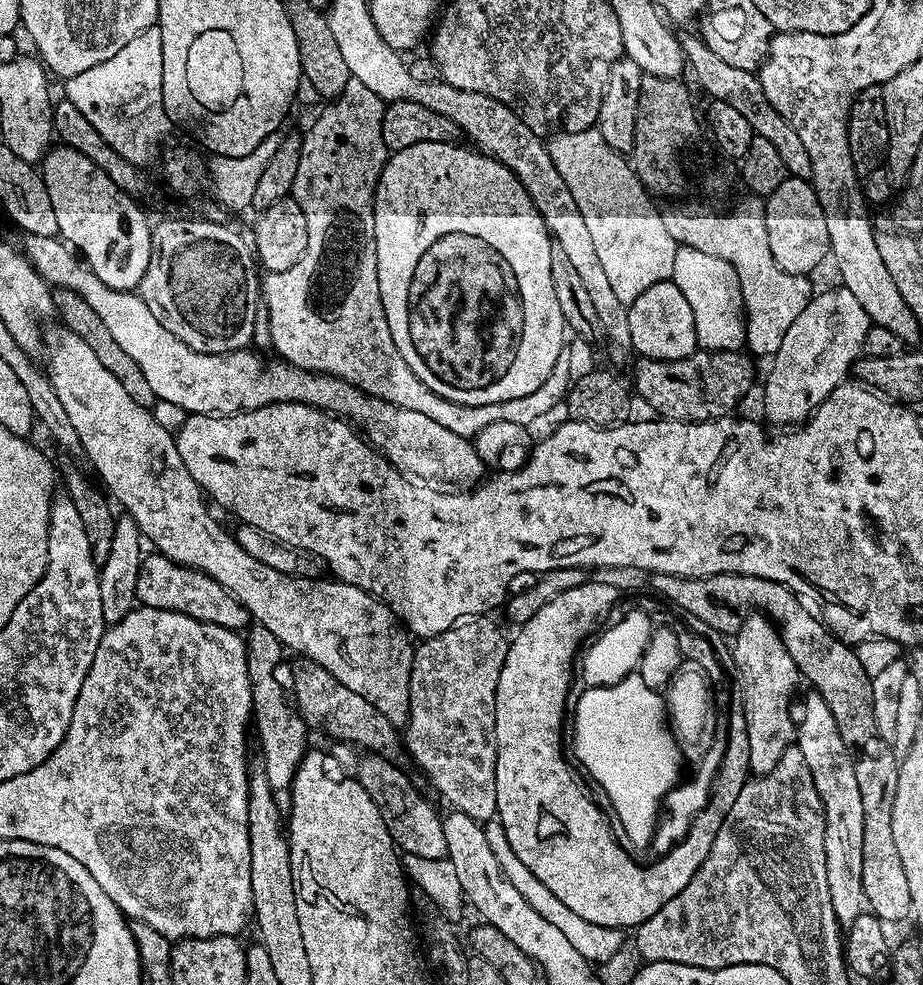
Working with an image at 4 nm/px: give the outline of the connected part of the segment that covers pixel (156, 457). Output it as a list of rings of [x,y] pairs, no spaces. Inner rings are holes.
[[[45,327],[42,332],[42,348],[43,351],[48,351],[48,368],[46,367],[46,375],[48,381],[54,386],[54,394],[58,394],[58,398],[62,401],[62,406],[66,406],[66,415],[70,417],[70,423],[74,425],[74,430],[78,430],[78,438],[84,447],[84,456],[86,460],[96,467],[96,472],[100,475],[99,483],[105,484],[108,487],[107,495],[111,497],[117,505],[121,504],[123,511],[136,523],[140,530],[141,537],[147,543],[152,543],[157,553],[166,558],[170,558],[176,564],[183,564],[185,568],[194,568],[197,572],[205,572],[210,578],[214,578],[214,582],[218,582],[229,594],[246,611],[249,617],[255,623],[266,626],[266,630],[270,630],[270,634],[274,634],[274,638],[278,638],[278,642],[292,648],[301,657],[308,657],[316,663],[320,663],[322,667],[338,679],[344,686],[350,687],[357,694],[362,694],[363,698],[372,702],[378,710],[382,710],[382,714],[386,716],[393,724],[400,726],[405,723],[408,716],[408,687],[410,686],[410,670],[412,669],[412,657],[414,655],[414,644],[410,639],[409,633],[405,631],[396,615],[392,613],[392,609],[384,604],[376,597],[372,596],[366,590],[362,590],[353,584],[345,584],[342,580],[335,578],[327,578],[328,580],[314,580],[311,575],[302,576],[287,576],[278,570],[270,570],[270,566],[266,566],[262,562],[258,562],[254,558],[250,558],[250,554],[246,554],[246,550],[242,550],[242,546],[237,542],[235,535],[231,531],[227,532],[214,517],[208,513],[208,508],[204,505],[205,497],[202,495],[200,483],[190,474],[190,470],[184,468],[182,458],[178,454],[178,446],[176,445],[176,437],[171,431],[164,429],[155,421],[153,413],[147,408],[138,406],[138,402],[134,402],[134,398],[130,398],[130,394],[126,394],[126,389],[122,386],[122,382],[118,382],[118,378],[114,378],[114,374],[110,374],[110,370],[106,370],[106,366],[102,366],[102,362],[98,359],[98,354],[94,354],[94,350],[90,350],[90,346],[86,346],[86,342],[77,334],[71,327],[65,328],[48,328]]]

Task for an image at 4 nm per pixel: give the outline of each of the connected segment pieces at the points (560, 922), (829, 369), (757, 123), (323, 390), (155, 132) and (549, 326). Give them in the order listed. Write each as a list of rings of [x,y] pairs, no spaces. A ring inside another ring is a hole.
[[[499,819],[485,820],[483,826],[486,842],[490,842],[490,850],[494,850],[494,858],[498,858],[498,866],[502,870],[502,874],[514,885],[518,894],[522,894],[522,898],[526,898],[526,902],[530,902],[530,906],[534,906],[534,910],[538,910],[538,914],[542,914],[542,918],[546,918],[546,922],[551,922],[570,941],[570,946],[574,946],[574,950],[578,950],[578,954],[582,954],[584,960],[599,966],[619,954],[625,936],[621,929],[598,926],[598,922],[586,922],[586,918],[574,914],[574,910],[570,910],[570,906],[566,906],[566,902],[562,902],[562,898],[555,896],[546,885],[538,882],[538,878],[534,878],[530,866],[525,866],[518,859],[518,854],[514,854],[514,850],[510,850],[510,842],[506,842],[506,834]]]
[[[836,286],[829,292],[817,291],[813,295],[806,310],[802,310],[802,314],[794,318],[790,330],[786,330],[786,338],[782,338],[782,346],[778,346],[776,355],[771,357],[772,369],[764,380],[764,412],[774,423],[780,424],[776,426],[799,426],[805,423],[816,407],[849,379],[853,364],[864,351],[866,334],[872,329],[872,325],[862,304],[843,286]]]
[[[684,30],[679,33],[680,45],[684,51],[684,59],[690,72],[700,79],[700,84],[709,93],[711,99],[718,102],[726,102],[734,106],[734,110],[742,113],[742,118],[750,122],[750,130],[753,136],[766,138],[774,150],[778,150],[778,158],[782,158],[782,166],[785,173],[793,180],[811,181],[812,171],[810,170],[810,154],[798,138],[798,133],[774,106],[770,106],[770,98],[766,98],[766,90],[762,90],[762,82],[756,72],[737,70],[735,66],[729,66],[719,54],[714,54],[710,46],[699,35],[694,36],[693,31]]]
[[[29,235],[23,239],[24,257],[32,263],[34,270],[38,270],[40,277],[53,289],[77,292],[84,299],[81,300],[83,307],[94,310],[94,314],[106,322],[106,330],[110,330],[114,342],[118,342],[118,346],[138,362],[138,370],[146,374],[146,382],[150,382],[150,390],[154,390],[157,400],[174,402],[188,414],[202,416],[234,416],[267,404],[309,404],[311,408],[321,408],[351,422],[376,451],[409,477],[424,482],[449,480],[452,486],[472,486],[485,475],[484,462],[469,437],[446,430],[446,426],[434,422],[434,418],[426,418],[426,414],[418,414],[418,410],[409,405],[391,404],[366,394],[342,378],[295,368],[287,360],[271,358],[264,361],[260,357],[263,355],[256,350],[226,354],[195,352],[174,338],[174,334],[150,314],[150,306],[146,306],[135,291],[106,286],[106,282],[78,259],[77,253],[63,239]]]
[[[153,26],[142,30],[138,38],[130,38],[114,58],[106,58],[106,62],[98,62],[98,66],[90,66],[90,70],[82,70],[82,74],[74,74],[63,81],[66,99],[74,102],[86,122],[90,122],[106,143],[131,164],[148,166],[164,135],[170,131],[168,115],[162,106],[162,78],[159,74],[136,76],[132,69],[159,70],[161,66],[162,34],[159,27]],[[120,68],[128,68],[124,80],[120,77]]]
[[[418,142],[406,150],[391,153],[376,185],[374,222],[370,232],[379,240],[380,270],[377,282],[394,346],[410,370],[414,370],[414,374],[422,378],[430,390],[434,390],[434,394],[455,404],[486,406],[506,402],[510,398],[526,398],[526,394],[534,394],[534,390],[544,387],[546,378],[550,378],[550,370],[554,370],[554,362],[558,362],[558,354],[565,351],[566,325],[562,310],[558,310],[558,298],[554,298],[554,282],[550,278],[550,250],[554,241],[530,194],[526,194],[522,182],[518,182],[516,175],[505,164],[475,147],[460,146],[456,142]]]

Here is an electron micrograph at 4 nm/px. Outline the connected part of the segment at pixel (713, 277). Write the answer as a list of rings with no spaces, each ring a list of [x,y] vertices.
[[[680,248],[674,258],[674,274],[678,290],[686,294],[690,310],[694,310],[694,330],[696,343],[709,352],[735,352],[745,347],[744,339],[744,299],[734,274],[734,266],[714,254],[702,254],[702,250]]]

